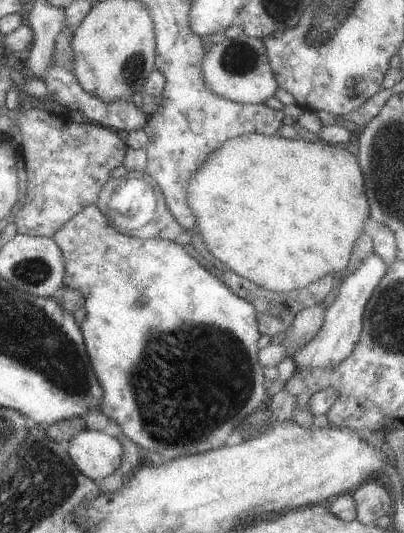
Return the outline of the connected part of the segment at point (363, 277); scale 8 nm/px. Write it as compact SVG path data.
M374 252L368 255L354 270L346 269L338 278L335 297L331 305L324 310L320 329L311 337L305 346L299 347L292 354L292 361L297 369L317 367L322 369L329 365L339 364L353 350L362 329L362 318L365 305L384 275L386 266L380 255Z

